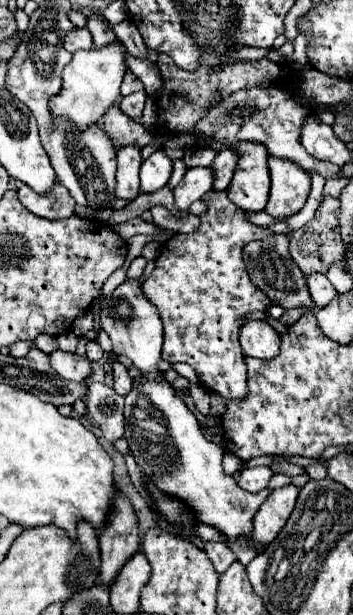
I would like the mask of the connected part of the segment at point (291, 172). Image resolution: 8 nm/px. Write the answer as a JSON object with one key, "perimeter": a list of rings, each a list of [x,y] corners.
{"perimeter":[[[274,156],[268,158],[270,166],[270,200],[266,204],[266,214],[274,218],[288,218],[298,212],[310,192],[310,174],[302,172],[298,164],[290,160],[278,160]]]}

